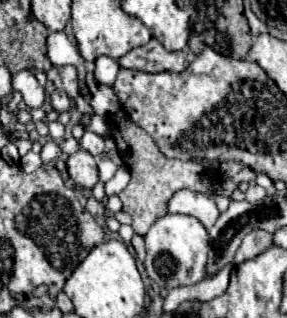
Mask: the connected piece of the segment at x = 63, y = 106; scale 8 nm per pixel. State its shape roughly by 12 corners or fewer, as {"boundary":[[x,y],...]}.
{"boundary":[[64,90],[50,96],[56,112],[70,110],[72,100]]}

